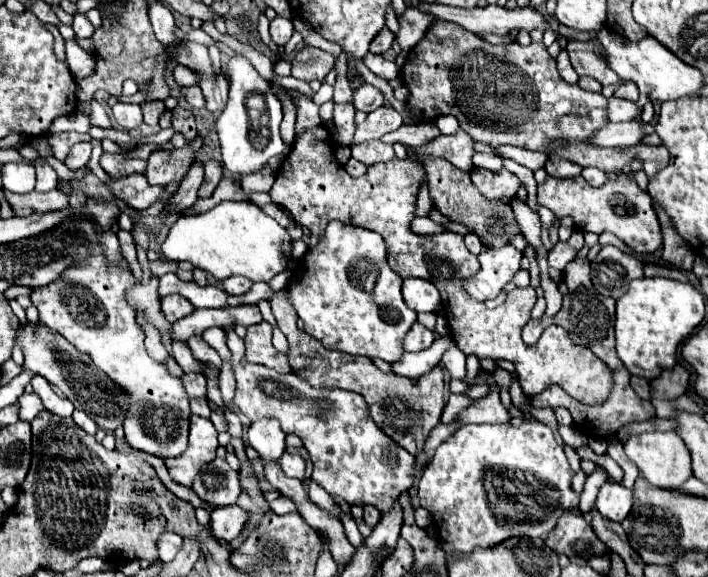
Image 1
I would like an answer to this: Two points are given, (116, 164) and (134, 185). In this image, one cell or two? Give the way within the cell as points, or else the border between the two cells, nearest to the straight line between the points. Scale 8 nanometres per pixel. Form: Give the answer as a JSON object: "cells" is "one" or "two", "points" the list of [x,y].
{"cells":"two","points":[[110,179],[124,178],[127,176],[132,176],[133,174],[144,175]]}

